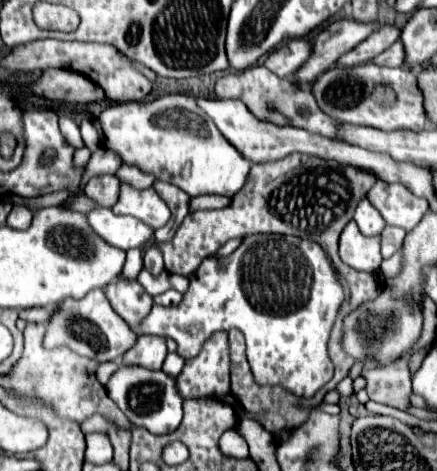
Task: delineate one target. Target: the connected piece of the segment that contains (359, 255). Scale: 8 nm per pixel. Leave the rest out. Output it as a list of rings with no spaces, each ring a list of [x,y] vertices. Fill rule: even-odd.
[[[350,220],[340,236],[340,258],[354,270],[376,272],[382,264],[380,236],[364,236]]]

